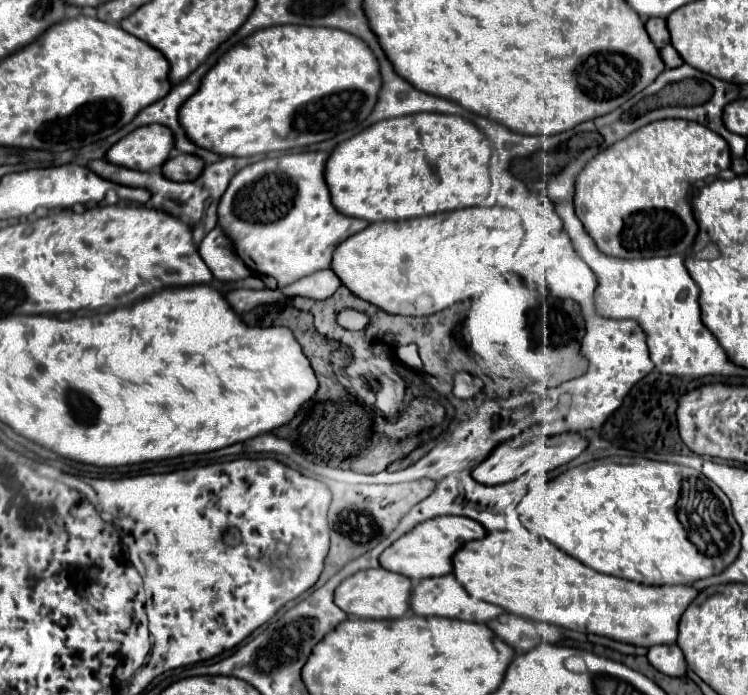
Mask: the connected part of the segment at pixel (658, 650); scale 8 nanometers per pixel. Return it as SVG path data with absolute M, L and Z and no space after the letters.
M678 644L652 646L648 650L648 660L658 672L662 672L666 676L674 676L674 678L686 676L686 660L684 660L684 654L678 648Z

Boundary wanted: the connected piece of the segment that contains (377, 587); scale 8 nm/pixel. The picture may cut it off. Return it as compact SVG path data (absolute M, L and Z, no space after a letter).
M386 568L356 572L354 576L346 578L334 592L334 602L346 614L354 614L358 618L402 618L410 608L410 594L412 594L412 580L390 572Z

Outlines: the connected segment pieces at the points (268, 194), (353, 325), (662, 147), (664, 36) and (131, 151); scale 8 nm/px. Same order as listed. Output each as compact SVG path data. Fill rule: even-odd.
M314 150L300 154L284 154L278 158L266 158L256 164L250 164L232 178L228 190L224 192L224 198L220 200L218 224L224 226L224 232L236 242L240 258L250 270L276 278L278 288L284 288L316 270L330 268L334 250L346 238L368 226L366 220L344 216L332 206L330 192L324 182L324 168L328 156L330 152Z
M344 308L338 312L336 316L338 324L346 330L362 330L366 324L368 324L368 316L358 312L358 310L352 310L352 308Z
M690 120L652 122L588 162L576 178L576 216L608 256L654 258L656 254L684 254L698 234L698 222L688 198L690 186L730 168L730 156L728 142L702 124Z
M648 18L646 20L646 30L648 30L652 42L656 44L656 48L662 50L670 42L670 32L668 32L668 26L666 26L664 18Z
M152 124L136 128L122 140L118 140L106 154L108 160L128 166L132 170L160 168L174 150L174 134L168 126Z

